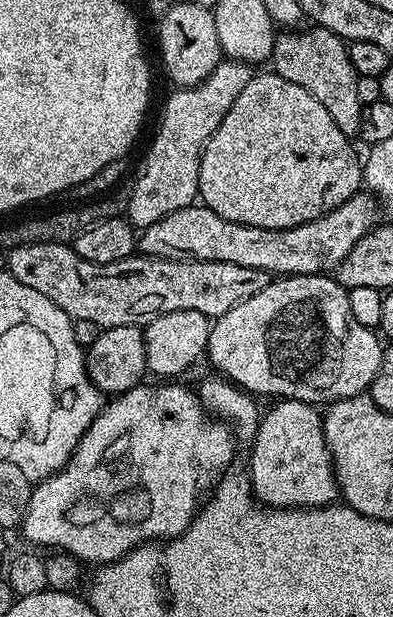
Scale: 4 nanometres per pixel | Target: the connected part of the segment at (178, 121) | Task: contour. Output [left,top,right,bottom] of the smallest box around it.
[125,59,251,229]

